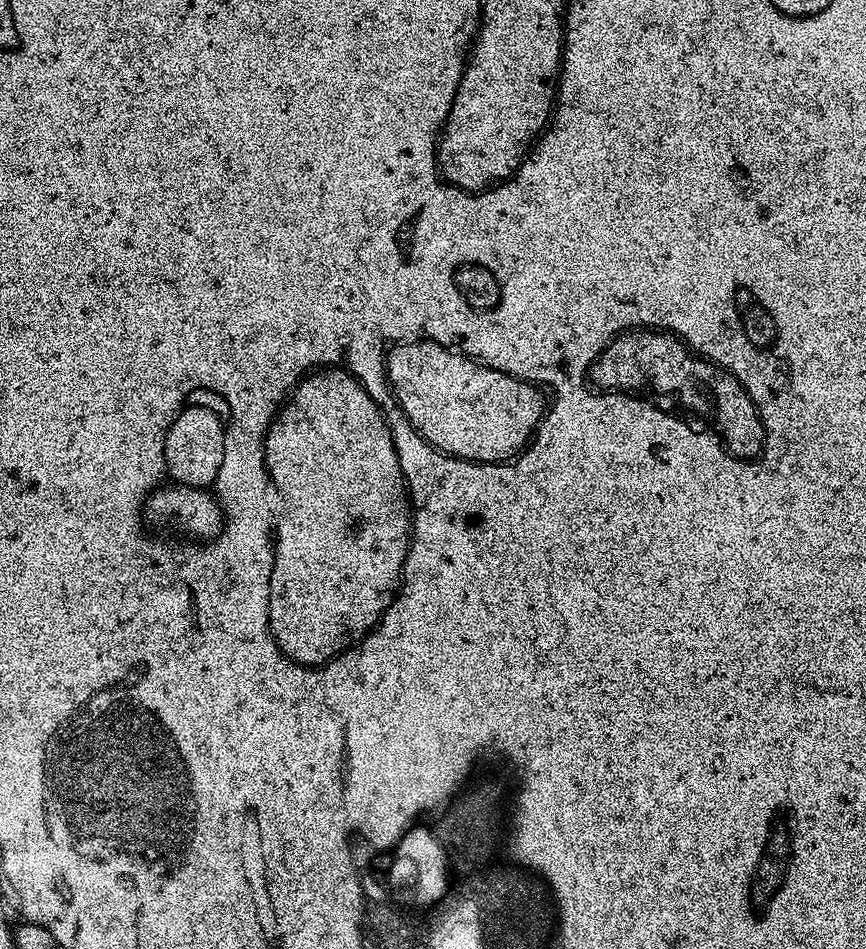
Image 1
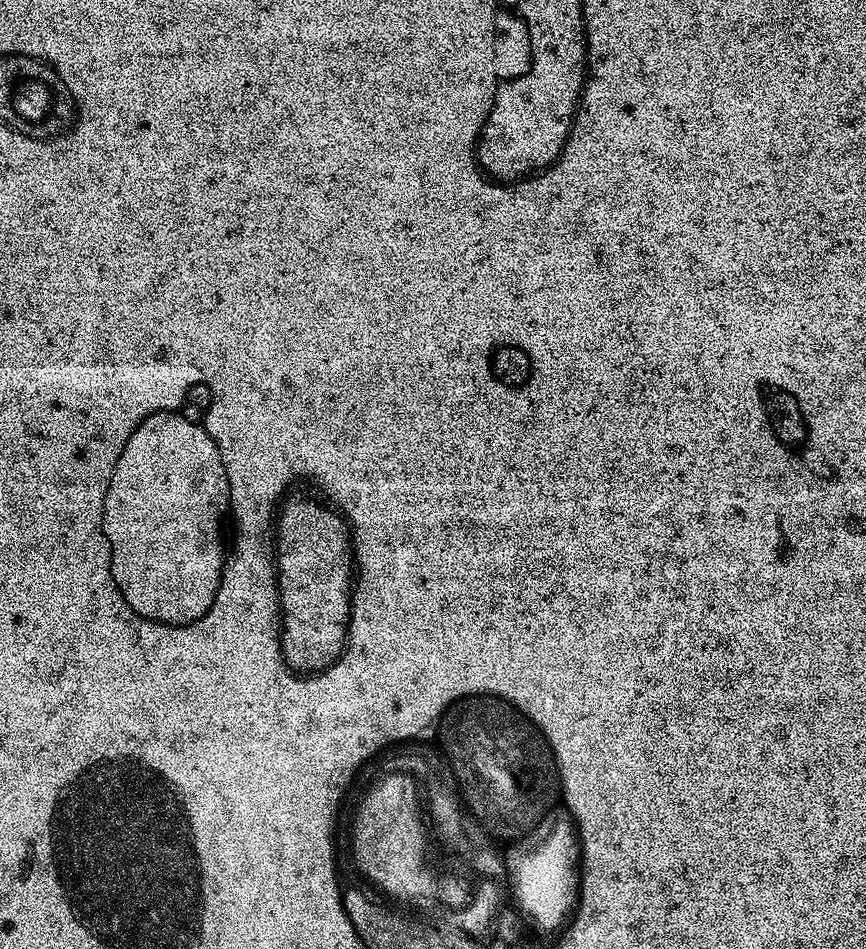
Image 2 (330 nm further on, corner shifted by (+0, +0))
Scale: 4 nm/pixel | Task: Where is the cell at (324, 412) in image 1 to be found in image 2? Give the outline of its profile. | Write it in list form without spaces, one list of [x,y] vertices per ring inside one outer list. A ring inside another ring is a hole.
[[[296,476],[284,484],[283,488],[267,501],[272,507],[268,512],[268,556],[272,556],[272,592],[276,592],[282,605],[282,647],[284,650],[284,663],[297,674],[315,674],[323,672],[340,659],[340,653],[346,647],[348,634],[348,617],[350,615],[350,593],[354,587],[354,557],[352,554],[352,538],[350,529],[343,516],[332,507],[329,502],[327,489],[308,476]]]

